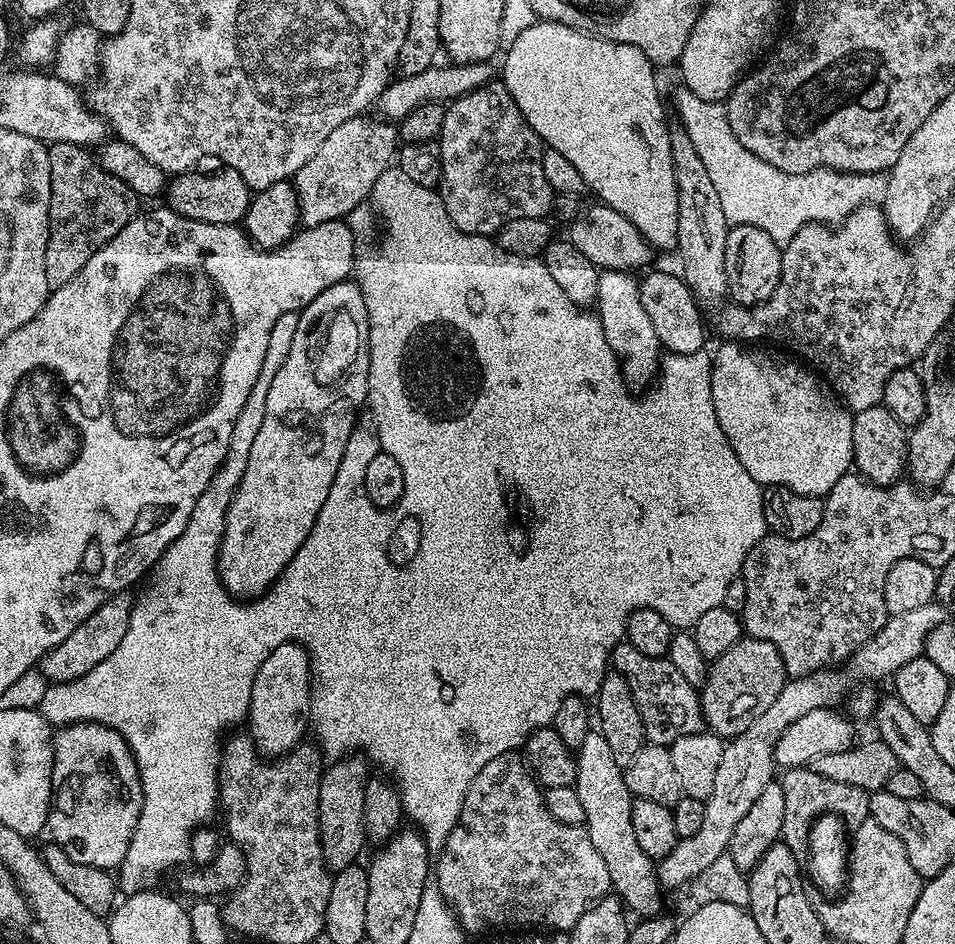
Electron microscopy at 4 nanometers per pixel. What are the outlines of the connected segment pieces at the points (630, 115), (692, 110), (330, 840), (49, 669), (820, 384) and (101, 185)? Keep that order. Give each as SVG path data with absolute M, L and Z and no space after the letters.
M540 20L534 26L530 26L530 30L525 30L516 41L507 45L506 52L508 52L508 57L504 60L502 82L514 98L518 110L522 110L526 122L530 122L532 129L540 135L541 141L547 147L558 150L558 154L562 154L562 158L566 158L566 162L570 162L570 166L574 166L574 170L582 174L585 189L589 193L592 191L599 203L605 204L607 208L618 210L618 214L625 216L638 230L638 234L642 234L642 238L646 238L646 242L652 245L653 249L675 249L678 234L678 186L674 182L674 162L670 150L670 123L668 124L667 118L664 117L664 104L660 101L659 90L656 89L657 69L646 58L646 54L642 54L642 50L634 46L603 40L553 20Z
M677 87L676 92L676 116L679 127L686 134L690 134L690 142L694 142L694 150L698 150L706 170L710 174L710 182L718 190L718 199L722 201L722 214L726 214L729 225L749 224L758 226L758 230L766 230L770 238L778 245L786 245L794 238L803 224L809 222L842 222L854 210L858 210L863 204L876 204L883 201L884 191L888 185L888 178L882 172L836 172L832 168L816 168L806 174L786 174L778 170L778 166L770 166L770 162L762 162L730 130L728 110L723 103L715 100L703 100L693 94L689 88Z
M353 754L331 761L320 776L318 786L318 822L324 865L333 873L357 863L366 845L364 834L364 787L370 779L370 764L363 755Z
M125 590L111 593L105 604L98 606L98 610L94 610L94 614L85 616L81 624L77 624L74 630L70 630L66 634L63 642L54 646L54 650L50 650L43 656L38 665L38 672L45 676L45 681L54 684L74 682L78 678L90 674L90 670L94 670L94 666L98 666L98 662L102 662L102 658L114 654L114 650L117 648L118 642L122 642L122 637L126 634L130 622L134 603L133 593L130 594L130 592Z
M724 342L721 345L716 357L710 360L710 391L714 414L718 414L718 426L722 426L738 462L742 462L750 478L762 486L789 488L807 496L827 496L834 482L849 475L854 464L853 413L829 391L823 379L805 367L799 359L787 355L775 356L767 352L772 351L767 347L749 346L744 342Z
M78 144L47 145L50 158L50 218L46 246L46 282L49 289L66 286L110 238L138 214L138 197L126 182L102 170L99 159Z

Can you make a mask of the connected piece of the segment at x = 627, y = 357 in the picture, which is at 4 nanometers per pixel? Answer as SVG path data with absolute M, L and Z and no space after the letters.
M601 271L598 278L597 298L594 311L602 334L606 334L606 343L616 355L624 383L629 389L644 390L655 381L662 359L662 345L658 334L654 334L654 326L642 307L640 297L640 280L631 271L609 272Z

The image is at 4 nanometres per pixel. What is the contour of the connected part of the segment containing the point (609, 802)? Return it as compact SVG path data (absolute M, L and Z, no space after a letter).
M589 731L588 737L575 753L576 783L574 785L584 811L583 827L588 830L594 850L602 854L606 870L610 870L611 891L624 901L629 909L637 912L637 917L647 918L657 915L660 908L662 885L657 876L657 865L638 846L638 837L634 835L634 825L630 823L633 794L624 781L621 764L614 762L614 754L606 738L599 731Z

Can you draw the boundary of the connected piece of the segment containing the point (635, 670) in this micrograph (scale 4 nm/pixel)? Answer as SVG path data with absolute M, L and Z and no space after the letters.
M621 642L613 650L610 664L615 672L626 678L626 686L630 686L630 694L634 694L634 706L638 706L638 714L642 714L647 743L671 746L686 734L705 731L697 685L686 682L686 678L682 678L682 673L674 667L674 662L662 656L642 654L634 650L634 646Z

